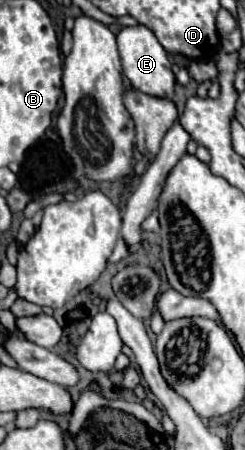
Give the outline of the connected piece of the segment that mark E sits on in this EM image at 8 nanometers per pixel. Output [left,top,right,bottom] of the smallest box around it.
[116,26,176,98]

